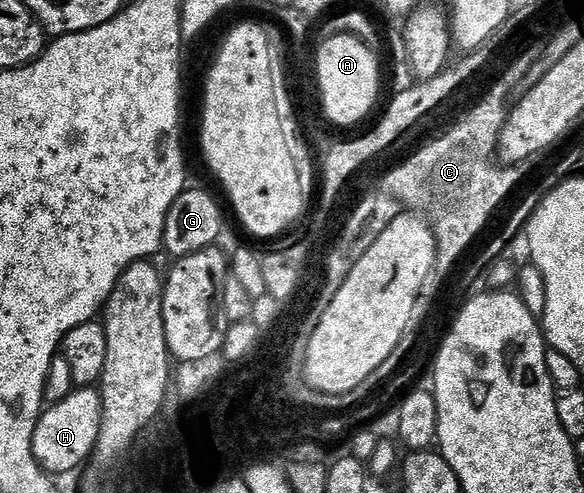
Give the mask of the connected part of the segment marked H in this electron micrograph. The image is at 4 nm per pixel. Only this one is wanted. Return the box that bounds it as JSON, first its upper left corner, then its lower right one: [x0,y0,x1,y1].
[31,387,101,476]

